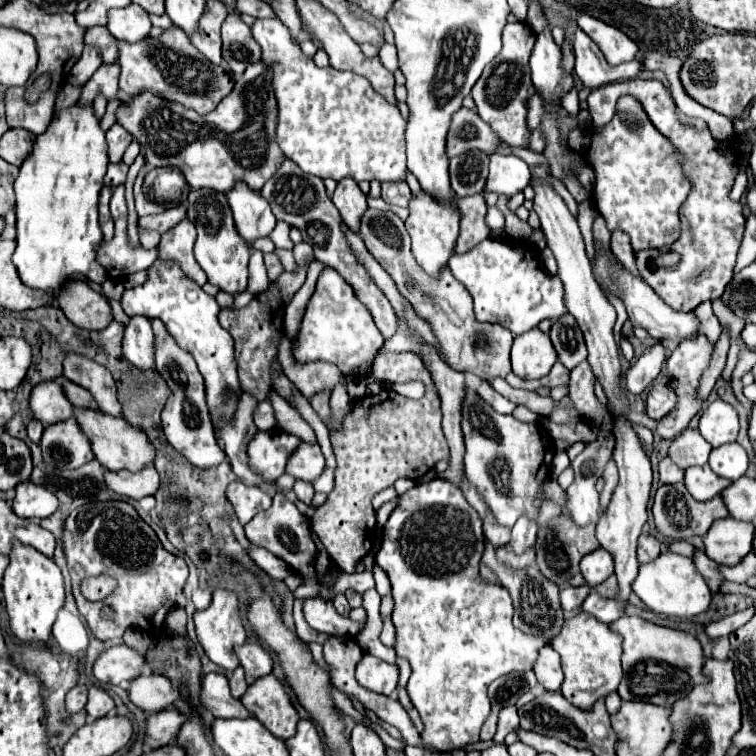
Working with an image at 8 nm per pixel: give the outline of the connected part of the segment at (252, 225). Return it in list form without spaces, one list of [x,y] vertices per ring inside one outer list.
[[[236,182],[226,196],[234,214],[236,230],[248,242],[248,246],[252,246],[258,238],[266,238],[274,230],[276,218],[268,202],[244,182]]]

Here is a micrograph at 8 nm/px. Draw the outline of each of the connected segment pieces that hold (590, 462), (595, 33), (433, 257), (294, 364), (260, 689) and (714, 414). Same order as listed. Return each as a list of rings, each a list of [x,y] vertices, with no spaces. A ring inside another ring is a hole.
[[[600,428],[598,438],[572,460],[574,482],[566,488],[566,508],[578,524],[596,522],[600,516],[596,480],[602,476],[614,448],[614,438],[608,428]]]
[[[582,14],[578,18],[578,26],[598,44],[598,48],[602,50],[602,54],[610,66],[618,66],[622,62],[630,62],[636,58],[636,54],[638,54],[636,42],[632,42],[620,30],[616,30],[592,16],[586,16],[586,14]]]
[[[420,192],[410,200],[410,216],[406,220],[408,234],[412,238],[412,252],[416,262],[434,278],[438,278],[440,270],[448,266],[450,256],[454,254],[454,246],[458,240],[458,228],[460,228],[460,216],[456,210],[438,204],[430,194]]]
[[[286,336],[280,342],[278,362],[282,366],[282,372],[306,398],[312,398],[322,390],[332,390],[338,382],[346,382],[338,366],[330,362],[298,362],[292,354],[292,346]]]
[[[266,674],[248,686],[246,694],[240,698],[242,704],[278,738],[288,740],[296,732],[300,720],[284,684],[274,676]]]
[[[722,400],[712,402],[700,416],[700,434],[712,448],[734,442],[738,436],[736,410]]]

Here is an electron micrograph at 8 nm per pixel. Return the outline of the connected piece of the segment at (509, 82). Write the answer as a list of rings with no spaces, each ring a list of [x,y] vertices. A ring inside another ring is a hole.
[[[508,24],[502,34],[502,50],[500,54],[484,68],[482,76],[472,88],[472,98],[476,102],[476,112],[478,116],[490,124],[490,128],[500,136],[502,142],[508,146],[520,146],[528,148],[530,144],[530,128],[526,124],[526,114],[528,114],[528,98],[536,94],[532,78],[530,78],[530,54],[532,46],[536,42],[536,34],[528,24]]]

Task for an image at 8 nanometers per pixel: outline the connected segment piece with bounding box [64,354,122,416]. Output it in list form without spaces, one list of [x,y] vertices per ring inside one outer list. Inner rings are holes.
[[[66,354],[64,378],[90,390],[100,406],[100,412],[122,416],[122,408],[116,398],[116,382],[102,364],[96,364],[80,354]]]

